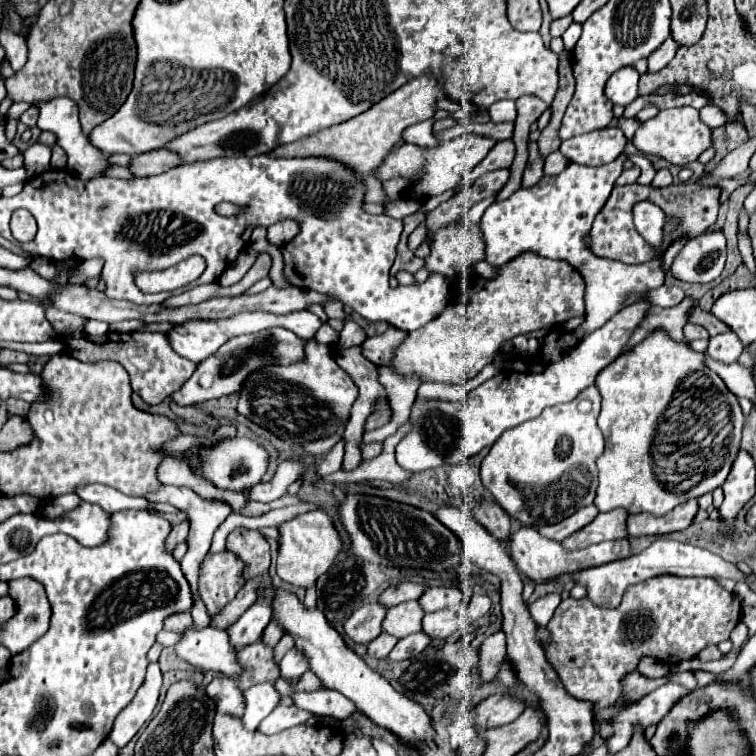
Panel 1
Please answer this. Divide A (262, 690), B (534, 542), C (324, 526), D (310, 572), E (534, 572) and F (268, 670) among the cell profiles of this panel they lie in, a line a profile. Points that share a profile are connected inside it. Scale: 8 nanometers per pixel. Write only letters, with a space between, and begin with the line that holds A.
A
B E
C D
F

